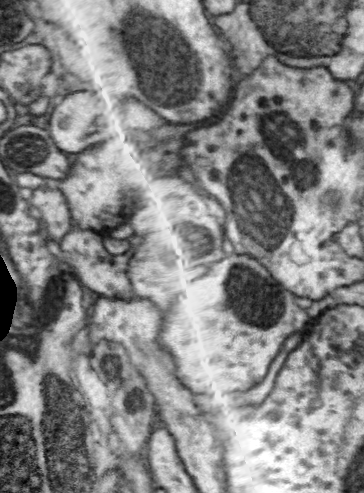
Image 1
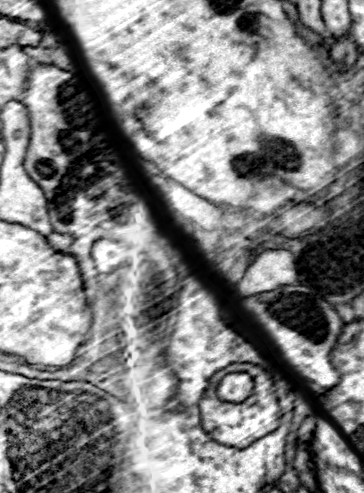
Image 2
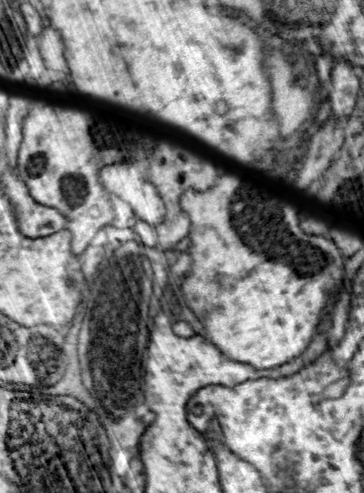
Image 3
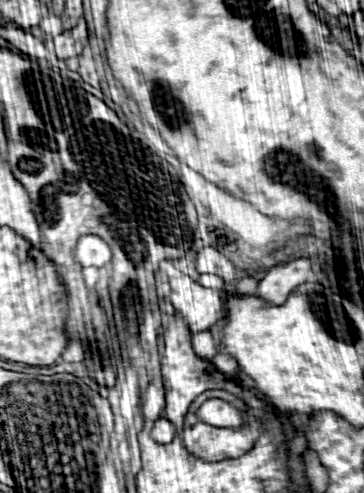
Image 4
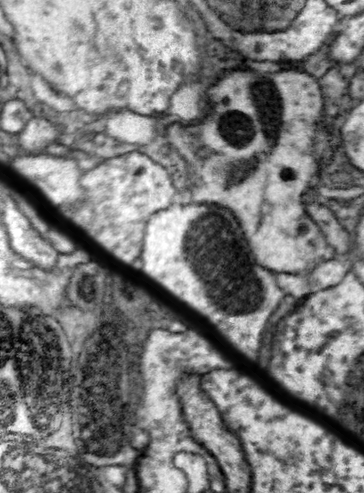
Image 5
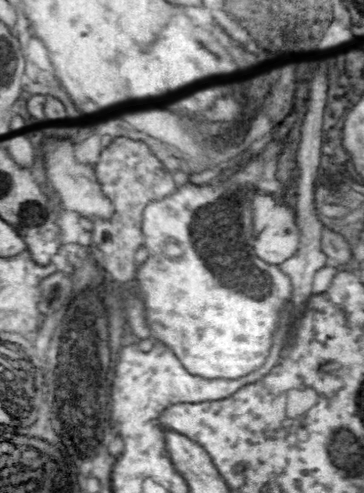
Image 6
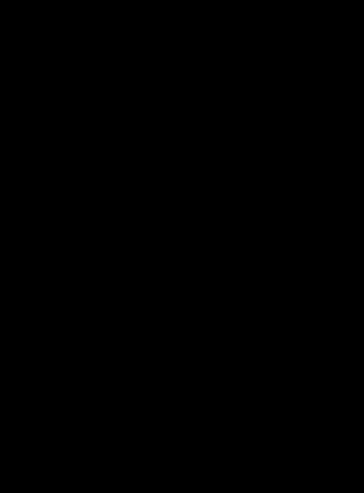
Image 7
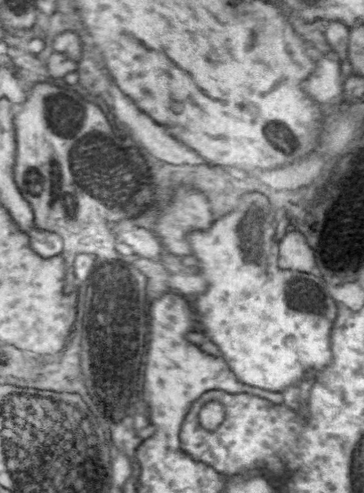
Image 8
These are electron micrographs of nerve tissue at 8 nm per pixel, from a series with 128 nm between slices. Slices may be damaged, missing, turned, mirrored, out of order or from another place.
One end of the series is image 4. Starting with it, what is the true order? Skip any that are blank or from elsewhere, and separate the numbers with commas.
4, 2, 8, 3, 6, 5, 1

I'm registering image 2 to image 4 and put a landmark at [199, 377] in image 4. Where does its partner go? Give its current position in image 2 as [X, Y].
[226, 350]

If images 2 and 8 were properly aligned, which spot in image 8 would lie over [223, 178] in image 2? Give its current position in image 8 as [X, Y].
[252, 166]

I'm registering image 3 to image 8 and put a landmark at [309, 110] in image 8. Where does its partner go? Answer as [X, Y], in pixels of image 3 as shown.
[299, 128]

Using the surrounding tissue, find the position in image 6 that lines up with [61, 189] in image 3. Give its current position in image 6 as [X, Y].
[26, 207]

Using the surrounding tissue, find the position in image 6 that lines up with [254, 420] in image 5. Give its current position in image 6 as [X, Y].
[225, 445]

